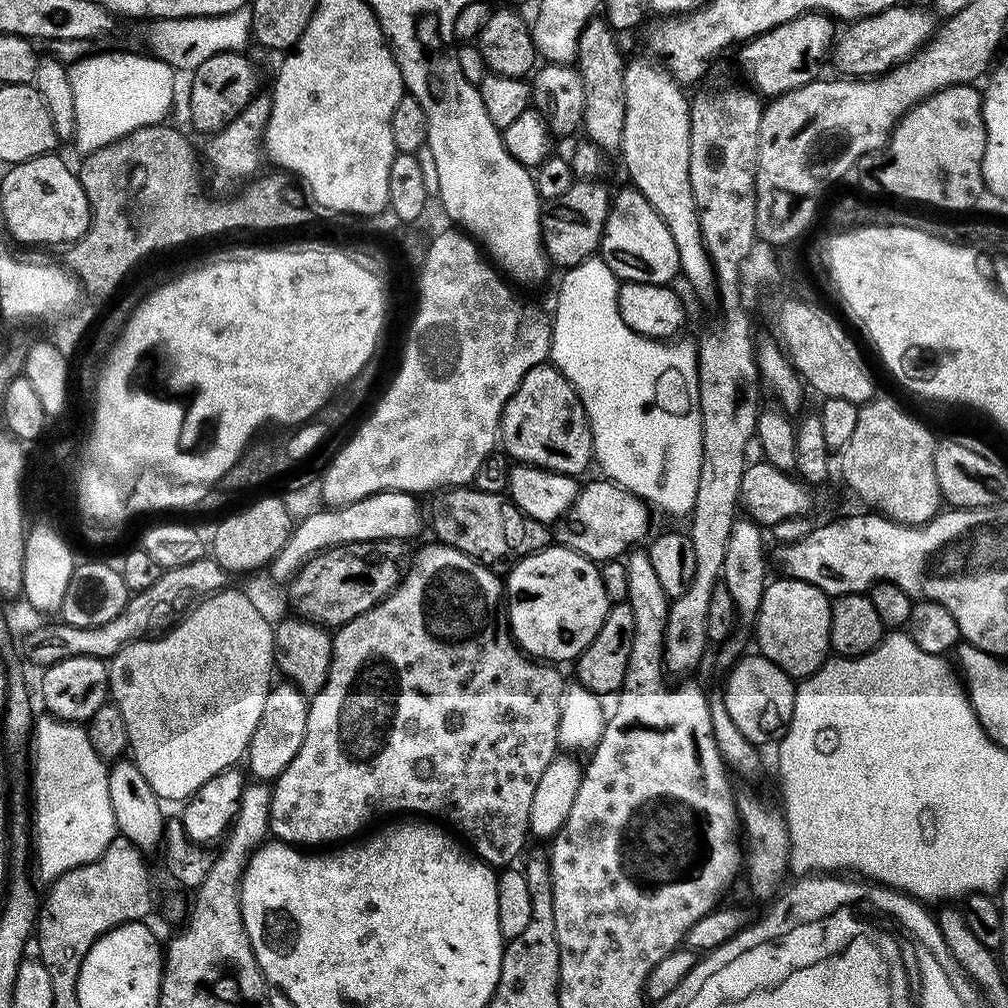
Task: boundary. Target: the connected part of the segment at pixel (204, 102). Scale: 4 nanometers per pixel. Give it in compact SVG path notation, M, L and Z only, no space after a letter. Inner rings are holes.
M243 51L214 54L195 70L191 77L192 89L188 92L188 116L192 124L203 134L222 130L258 94L260 76L252 65L252 60Z

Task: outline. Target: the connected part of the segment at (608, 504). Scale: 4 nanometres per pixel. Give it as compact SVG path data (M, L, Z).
M607 478L592 480L581 487L571 510L557 521L555 540L561 547L573 549L588 560L604 564L623 557L642 541L650 528L649 505L627 488Z

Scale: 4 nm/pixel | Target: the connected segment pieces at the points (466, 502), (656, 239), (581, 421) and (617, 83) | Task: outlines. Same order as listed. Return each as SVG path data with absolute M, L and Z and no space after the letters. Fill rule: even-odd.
M453 486L432 498L430 532L432 528L436 535L433 537L439 543L460 548L489 566L496 566L499 560L507 556L519 558L525 555L529 547L528 532L524 529L526 517L515 504L506 499L505 493L486 494L478 491L475 486Z
M627 186L611 197L611 208L601 234L598 255L606 262L609 273L620 282L671 285L672 279L681 275L678 249L666 222L633 186Z
M548 362L530 369L522 378L522 382L518 382L518 390L514 390L514 394L504 403L504 409L500 415L498 440L503 451L513 461L520 464L532 464L535 468L545 468L548 472L557 472L567 476L583 477L582 474L587 470L588 463L591 465L594 460L592 427L586 410L578 398L576 388Z
M593 18L582 30L582 34L578 38L578 50L576 51L576 58L574 61L575 67L580 69L580 77L582 78L582 86L584 87L584 109L582 109L582 132L585 132L587 141L594 144L599 151L617 153L621 149L621 134L622 122L624 121L624 66L626 63L626 56L620 53L620 44L618 41L617 33L612 31L612 27L608 24L607 20L603 18Z

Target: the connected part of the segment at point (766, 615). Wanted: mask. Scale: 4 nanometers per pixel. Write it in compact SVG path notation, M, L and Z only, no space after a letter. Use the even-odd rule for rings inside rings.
M773 579L762 594L760 608L756 611L756 644L759 655L780 667L791 678L813 676L824 661L829 659L830 618L832 600L805 580Z

